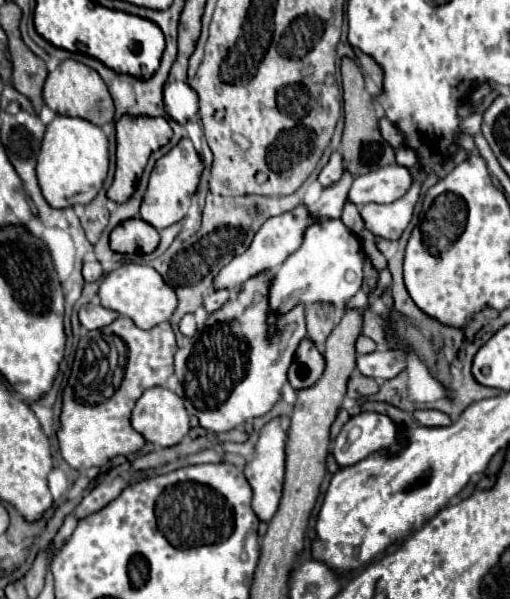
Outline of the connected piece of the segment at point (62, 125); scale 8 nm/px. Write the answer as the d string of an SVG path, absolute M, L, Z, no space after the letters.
M55 115L55 119L47 125L45 139L43 139L41 153L39 153L36 165L39 185L41 185L41 191L43 191L43 197L47 199L47 203L51 207L55 207L55 209L73 207L77 203L87 205L99 193L99 189L101 189L101 185L103 185L103 181L107 177L107 167L109 167L109 145L107 145L105 133L97 125L93 125L91 121L87 121L87 119Z

